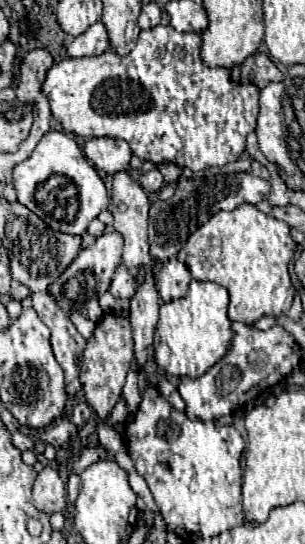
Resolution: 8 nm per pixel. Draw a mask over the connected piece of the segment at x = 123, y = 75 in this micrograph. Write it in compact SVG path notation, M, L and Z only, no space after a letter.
M154 26L150 30L142 30L140 32L138 42L136 42L134 50L128 56L120 56L114 50L108 50L108 52L100 54L100 56L64 58L64 60L60 60L58 64L54 64L48 70L44 86L42 86L42 92L48 96L48 102L50 102L50 108L52 108L52 116L62 124L64 130L68 130L68 132L72 132L76 136L82 136L82 138L104 138L104 136L108 136L108 138L116 138L116 140L126 140L134 156L138 156L142 162L150 160L156 166L160 166L160 164L176 164L180 168L190 168L192 172L200 172L200 170L206 170L206 168L212 168L212 166L224 166L228 162L238 160L238 156L246 148L246 136L256 130L260 90L258 90L258 86L254 82L236 82L236 80L232 80L228 68L208 68L202 62L202 58L200 58L200 46L202 46L202 38L196 32L180 34L172 26Z

